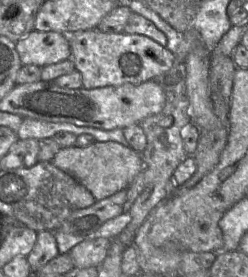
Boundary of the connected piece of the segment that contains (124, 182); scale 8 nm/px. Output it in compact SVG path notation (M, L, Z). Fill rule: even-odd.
M96 141L86 147L75 145L61 148L52 163L85 186L93 194L96 201L108 198L125 189L143 170L141 154L129 145L123 145L115 141Z

